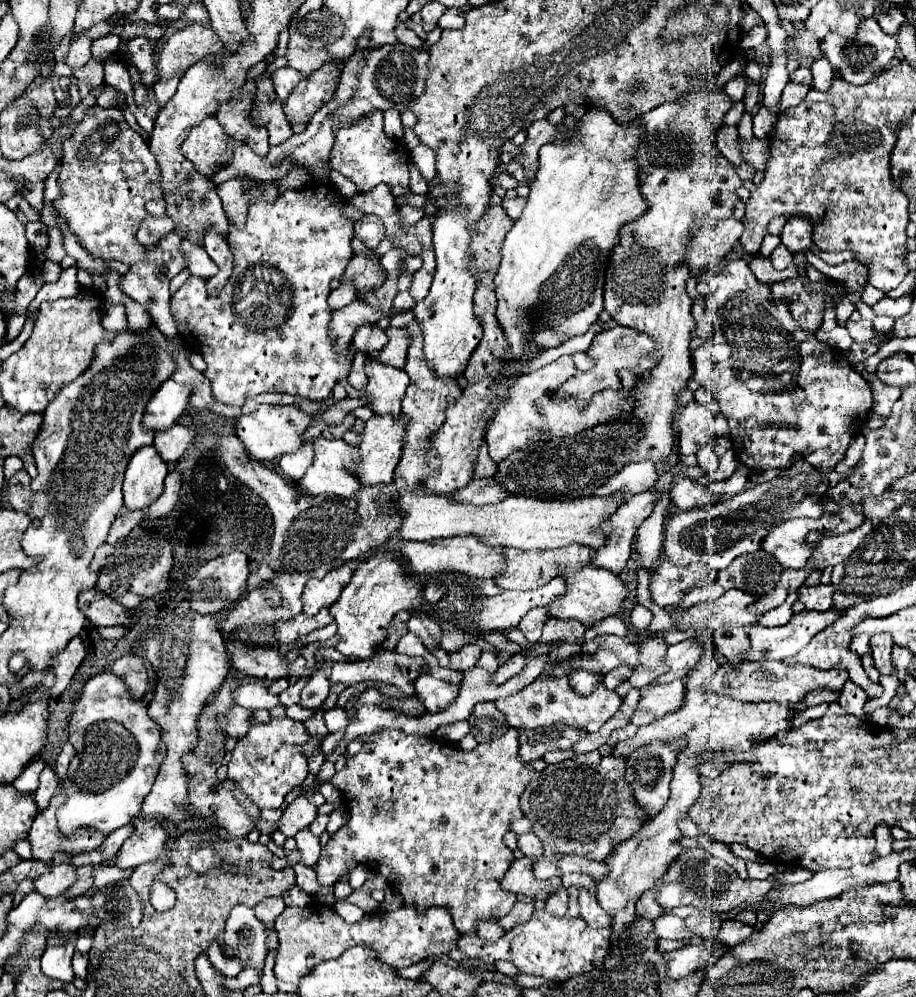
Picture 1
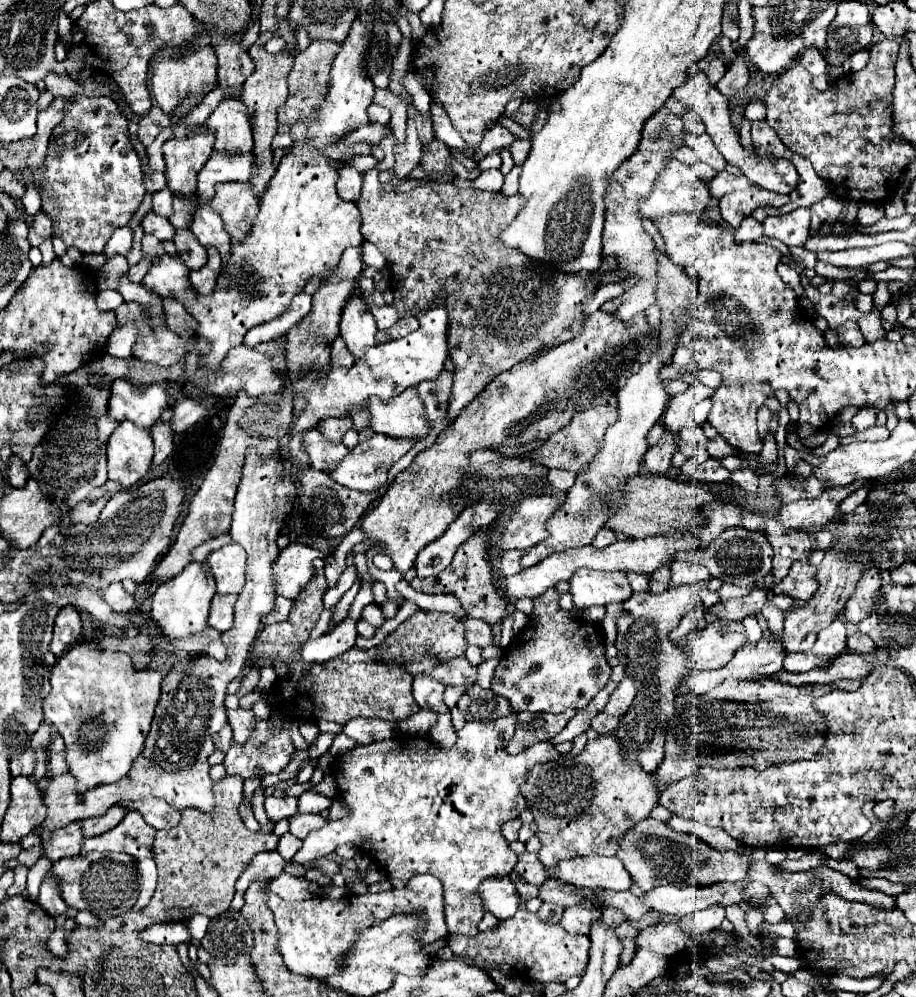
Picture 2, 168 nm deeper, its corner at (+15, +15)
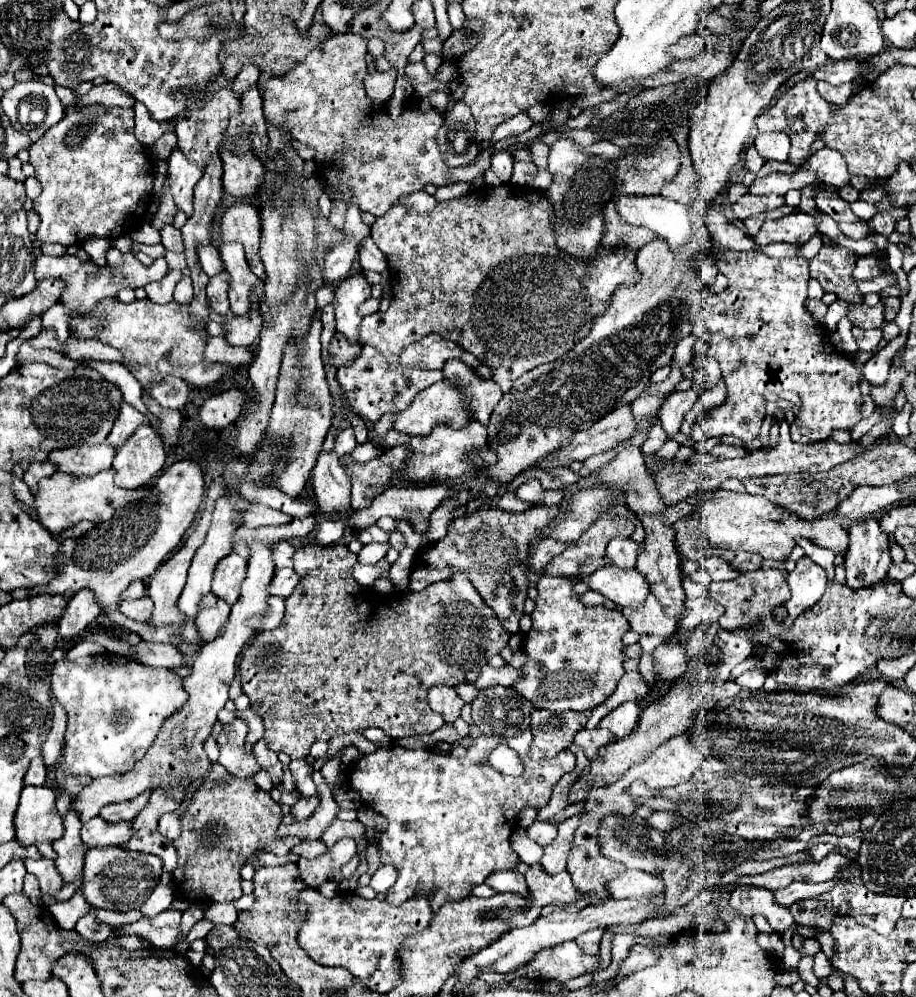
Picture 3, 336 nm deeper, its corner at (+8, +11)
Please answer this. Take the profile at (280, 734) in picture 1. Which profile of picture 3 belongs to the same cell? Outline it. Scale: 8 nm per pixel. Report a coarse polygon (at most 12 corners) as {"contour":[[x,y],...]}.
{"contour":[[241,719],[223,727],[217,739],[219,763],[235,777],[261,771],[245,751],[247,725]]}

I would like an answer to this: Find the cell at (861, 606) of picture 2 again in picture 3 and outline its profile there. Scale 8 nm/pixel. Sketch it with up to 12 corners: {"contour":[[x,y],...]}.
{"contour":[[877,519],[849,529],[847,587],[887,577],[889,537]]}

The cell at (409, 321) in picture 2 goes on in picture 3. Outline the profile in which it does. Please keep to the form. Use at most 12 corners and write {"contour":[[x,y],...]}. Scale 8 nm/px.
{"contour":[[437,333],[401,349],[403,365],[443,369],[461,359],[475,369],[481,361]]}

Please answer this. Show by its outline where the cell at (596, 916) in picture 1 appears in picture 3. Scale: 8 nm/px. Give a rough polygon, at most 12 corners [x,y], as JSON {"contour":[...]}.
{"contour":[[595,927],[575,939],[585,953],[597,955],[605,929]]}

